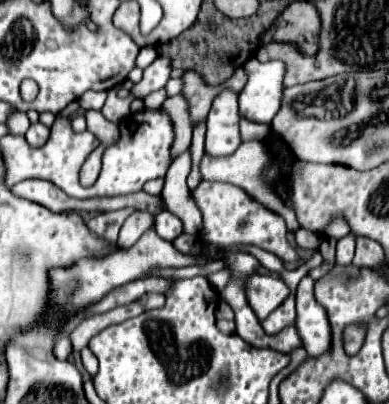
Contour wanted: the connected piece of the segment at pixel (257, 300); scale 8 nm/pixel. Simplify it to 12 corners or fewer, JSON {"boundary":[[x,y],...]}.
{"boundary":[[251,276],[247,300],[263,322],[289,296],[277,276]]}

